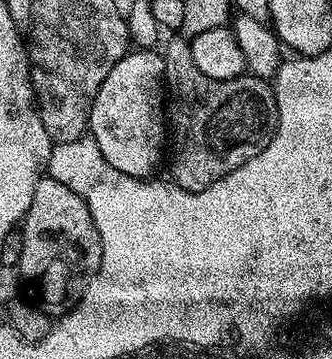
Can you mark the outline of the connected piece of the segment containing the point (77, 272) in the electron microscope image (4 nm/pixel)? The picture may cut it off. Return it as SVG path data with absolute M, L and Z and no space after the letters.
M44 174L41 175L40 180L34 186L34 194L32 195L32 201L28 207L28 212L24 215L22 221L22 231L24 237L22 238L22 258L20 259L18 265L18 273L22 279L28 283L28 288L33 292L36 297L34 297L35 303L39 307L43 308L49 316L53 318L59 318L64 315L65 312L71 312L75 307L75 304L83 297L84 288L88 285L88 280L92 275L98 270L100 265L100 259L102 258L102 246L100 245L100 235L96 229L96 224L92 220L92 215L90 210L84 205L84 200L80 197L74 190L70 190L70 186L62 186L62 182L58 182L54 177Z

